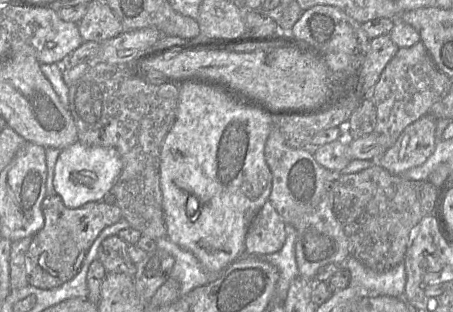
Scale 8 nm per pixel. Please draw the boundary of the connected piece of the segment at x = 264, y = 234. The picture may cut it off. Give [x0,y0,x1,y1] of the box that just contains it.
[245,200,287,255]

